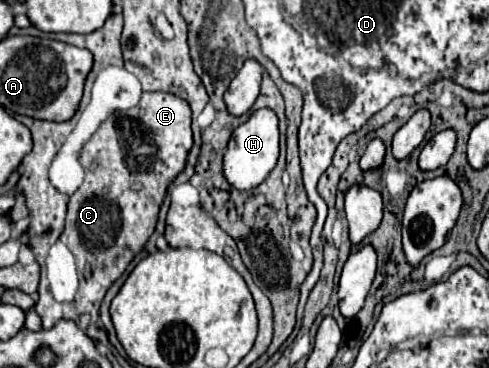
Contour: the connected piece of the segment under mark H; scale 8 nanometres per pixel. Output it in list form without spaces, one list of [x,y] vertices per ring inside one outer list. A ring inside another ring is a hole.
[[[258,109],[250,115],[246,123],[234,129],[224,155],[224,175],[228,183],[234,185],[236,189],[254,189],[274,169],[276,161],[278,161],[278,117],[270,109]]]

